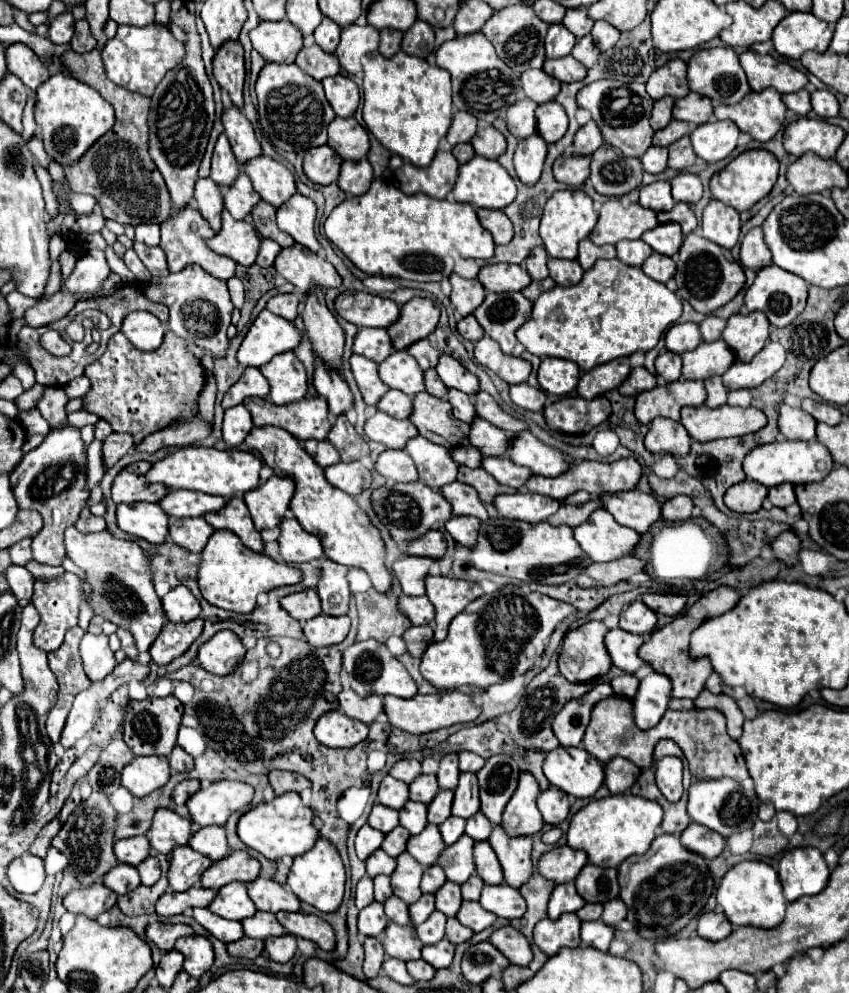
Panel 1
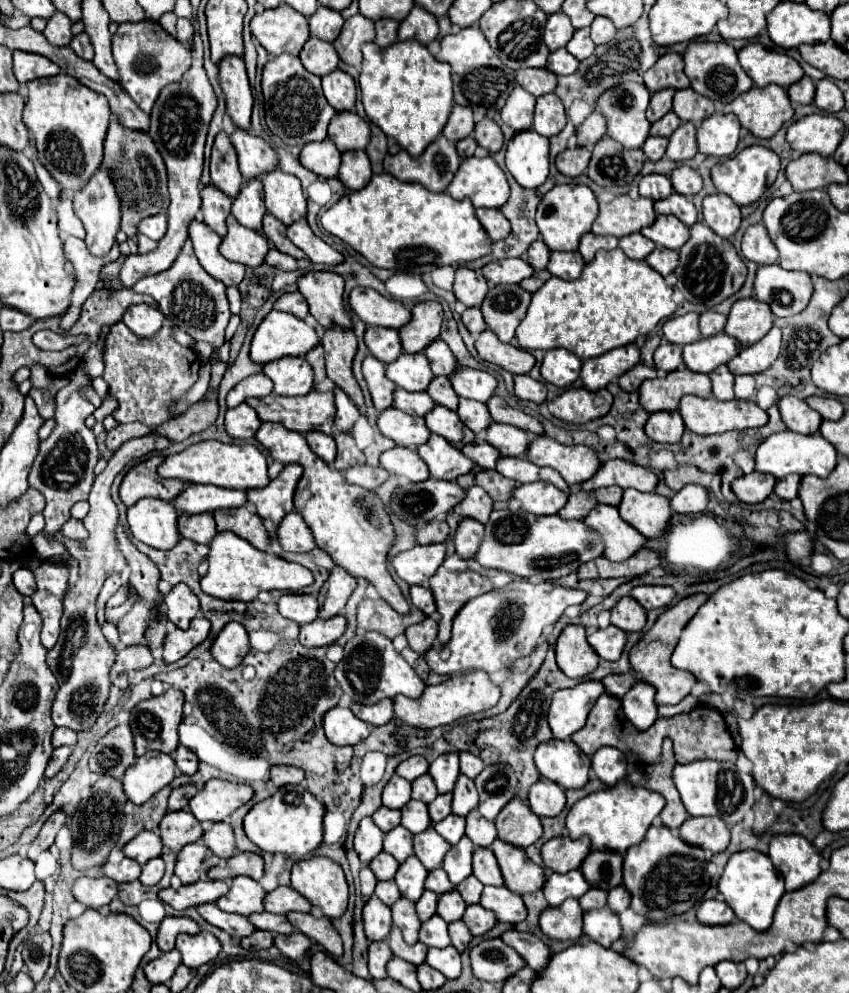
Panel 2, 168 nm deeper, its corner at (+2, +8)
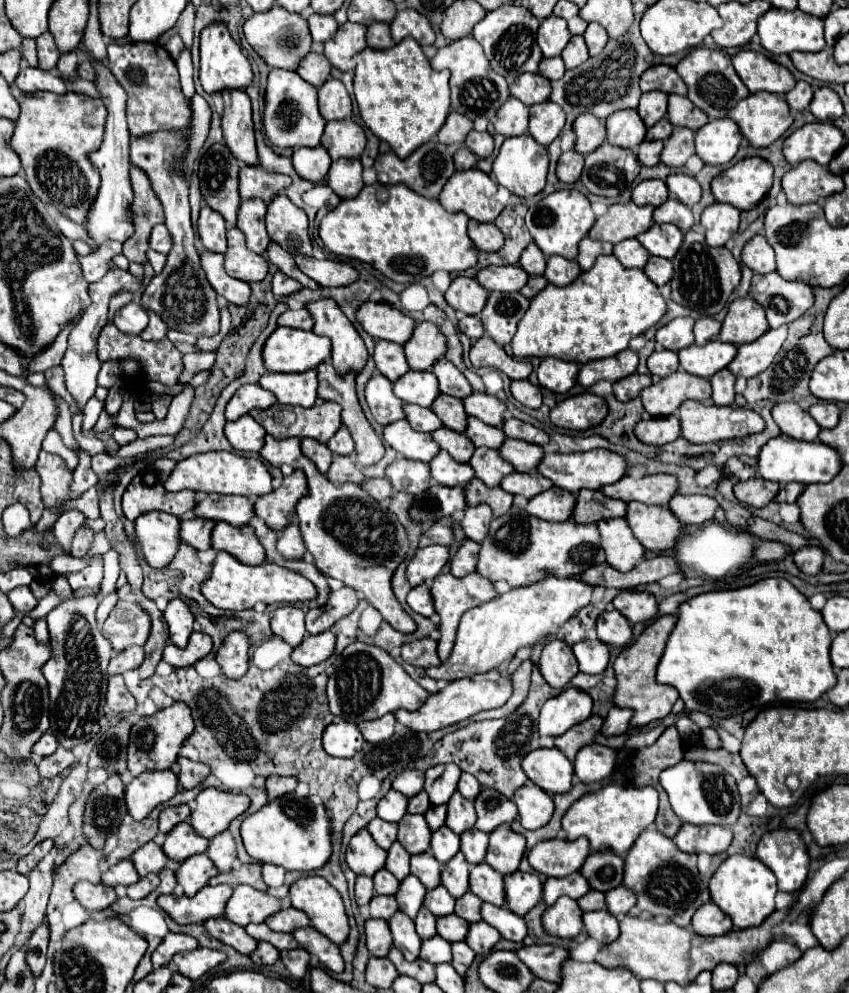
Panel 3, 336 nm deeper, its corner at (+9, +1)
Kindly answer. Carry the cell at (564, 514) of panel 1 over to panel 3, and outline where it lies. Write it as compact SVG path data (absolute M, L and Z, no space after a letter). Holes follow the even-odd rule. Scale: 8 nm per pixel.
M582 489L576 493L576 505L572 511L572 519L576 523L598 523L598 519L624 517L626 503L620 499L610 499L600 491Z

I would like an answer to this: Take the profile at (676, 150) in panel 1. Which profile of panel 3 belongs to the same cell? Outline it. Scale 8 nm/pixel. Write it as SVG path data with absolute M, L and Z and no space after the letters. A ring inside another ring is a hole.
M674 129L674 135L666 139L660 161L668 167L682 167L688 157L694 155L694 131L690 129Z

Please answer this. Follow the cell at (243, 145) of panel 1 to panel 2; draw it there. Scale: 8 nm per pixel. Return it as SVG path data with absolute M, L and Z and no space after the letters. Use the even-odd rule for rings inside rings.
M235 130L231 142L239 154L239 170L245 180L261 178L279 168L277 152L263 138L251 136L245 130Z

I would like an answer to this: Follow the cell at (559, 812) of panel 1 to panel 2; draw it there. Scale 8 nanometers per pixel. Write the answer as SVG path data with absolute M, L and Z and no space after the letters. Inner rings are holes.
M541 778L529 788L529 806L537 816L557 816L565 808L565 790L559 784Z

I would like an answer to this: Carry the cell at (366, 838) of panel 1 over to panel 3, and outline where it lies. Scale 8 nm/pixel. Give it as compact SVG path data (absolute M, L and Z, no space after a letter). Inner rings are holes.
M360 829L346 849L346 863L356 875L368 875L372 877L378 869L384 867L386 851L378 847L372 839L372 835L366 829Z

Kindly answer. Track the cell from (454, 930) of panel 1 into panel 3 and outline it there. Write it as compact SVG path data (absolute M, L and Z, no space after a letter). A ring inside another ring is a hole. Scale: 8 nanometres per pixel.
M464 941L452 943L452 967L454 967L460 975L466 973L466 969L468 969L470 963L474 961L474 957L476 957L476 953L470 951L470 947L468 947Z

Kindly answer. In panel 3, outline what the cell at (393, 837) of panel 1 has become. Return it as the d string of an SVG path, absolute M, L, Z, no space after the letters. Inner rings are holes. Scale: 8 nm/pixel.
M394 841L392 847L388 849L386 869L388 869L398 881L402 881L402 879L410 873L410 853L408 853L398 841Z

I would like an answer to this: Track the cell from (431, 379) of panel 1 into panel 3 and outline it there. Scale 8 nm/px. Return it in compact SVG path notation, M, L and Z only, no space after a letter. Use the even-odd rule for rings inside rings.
M440 393L440 397L432 403L430 409L440 417L440 421L442 421L448 429L464 431L464 427L466 427L466 411L464 411L460 399L456 399L456 397L452 397L452 395Z

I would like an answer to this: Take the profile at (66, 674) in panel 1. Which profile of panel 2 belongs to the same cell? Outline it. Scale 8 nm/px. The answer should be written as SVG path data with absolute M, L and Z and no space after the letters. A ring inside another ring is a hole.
M149 434L143 438L133 438L125 442L107 462L107 468L97 476L93 490L89 494L89 504L91 512L85 516L83 524L89 530L89 538L83 542L69 540L61 532L57 532L57 540L63 542L63 546L69 550L69 554L79 562L79 580L73 588L67 590L65 600L63 600L63 616L61 616L61 636L57 644L49 650L47 654L47 666L55 674L59 682L59 690L53 702L53 722L55 726L65 726L73 728L73 732L85 732L93 728L97 722L107 696L109 696L109 670L115 662L115 648L113 644L101 634L101 628L97 624L97 596L99 590L107 578L109 572L123 572L127 568L125 556L121 556L117 548L117 538L115 538L115 526L119 522L117 518L117 506L111 498L111 484L123 468L135 460L141 458L149 452L161 452L169 446L171 442L163 436Z

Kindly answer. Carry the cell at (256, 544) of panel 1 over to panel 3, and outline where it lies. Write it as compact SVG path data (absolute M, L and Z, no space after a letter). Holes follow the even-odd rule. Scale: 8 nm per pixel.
M218 521L212 531L212 549L228 551L246 565L260 565L264 561L264 547L260 545L254 527L234 527Z

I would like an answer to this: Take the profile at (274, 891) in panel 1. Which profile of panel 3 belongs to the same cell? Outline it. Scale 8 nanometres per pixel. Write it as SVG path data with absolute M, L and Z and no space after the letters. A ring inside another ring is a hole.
M288 907L288 909L280 909L278 913L270 915L270 917L266 919L266 925L268 925L272 931L290 933L290 931L294 931L294 929L298 929L298 927L310 925L310 919L308 919L302 911L298 911L298 909L294 909L294 907Z

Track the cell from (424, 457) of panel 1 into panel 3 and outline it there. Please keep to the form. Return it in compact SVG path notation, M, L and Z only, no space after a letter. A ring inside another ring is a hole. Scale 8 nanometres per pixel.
M438 451L438 455L428 463L430 475L436 483L446 487L458 487L466 485L474 477L474 469L468 463L454 461L446 451Z

